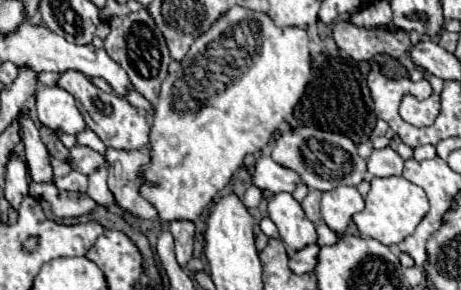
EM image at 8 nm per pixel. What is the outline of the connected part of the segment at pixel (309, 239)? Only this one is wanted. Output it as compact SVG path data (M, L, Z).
M273 194L267 202L267 210L289 252L317 242L315 224L307 220L301 204L291 194Z

